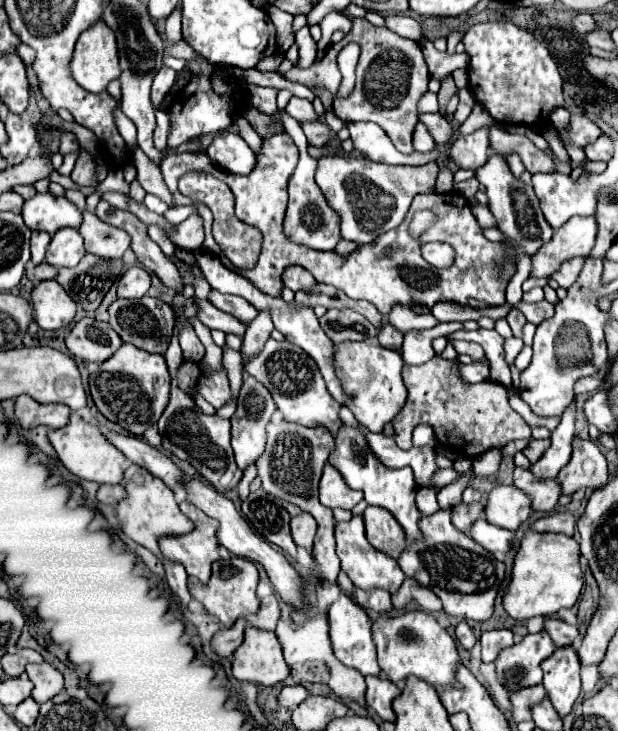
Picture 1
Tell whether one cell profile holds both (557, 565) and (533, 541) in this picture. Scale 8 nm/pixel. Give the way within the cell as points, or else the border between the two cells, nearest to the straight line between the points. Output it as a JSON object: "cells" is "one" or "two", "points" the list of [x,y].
{"cells":"one","points":[[541,554]]}

